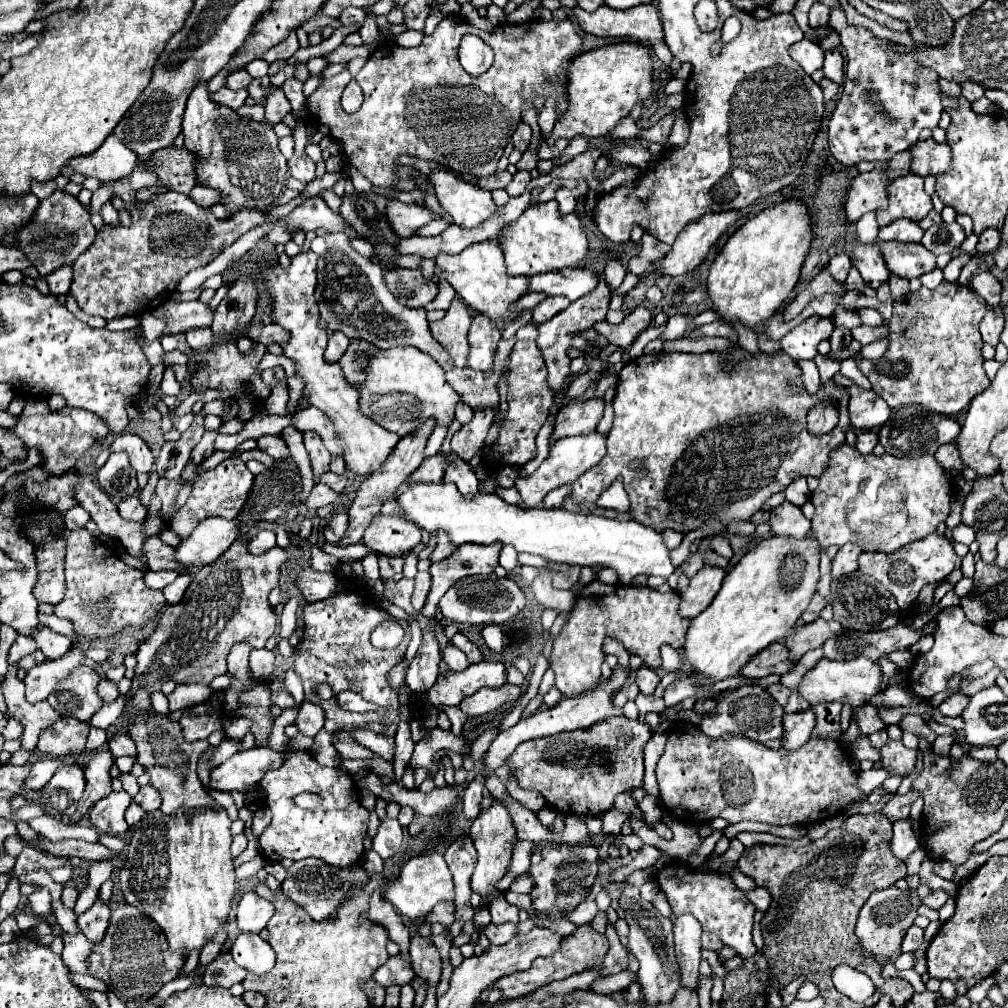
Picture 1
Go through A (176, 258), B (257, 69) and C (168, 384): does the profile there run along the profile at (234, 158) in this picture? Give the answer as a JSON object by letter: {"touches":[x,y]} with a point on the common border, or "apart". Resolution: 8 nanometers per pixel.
{"A":{"touches":[247,208]},"B":"apart","C":"apart"}

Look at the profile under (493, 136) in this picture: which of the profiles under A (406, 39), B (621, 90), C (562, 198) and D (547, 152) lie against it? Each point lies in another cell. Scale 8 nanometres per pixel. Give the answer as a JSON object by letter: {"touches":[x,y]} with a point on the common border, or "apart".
{"A":{"touches":[408,47]},"B":{"touches":[566,82]},"C":"apart","D":"apart"}

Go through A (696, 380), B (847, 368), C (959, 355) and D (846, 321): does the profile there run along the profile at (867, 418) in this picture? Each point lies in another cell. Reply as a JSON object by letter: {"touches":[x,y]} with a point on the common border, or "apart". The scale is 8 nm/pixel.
{"A":{"touches":[847,407]},"B":{"touches":[862,387]},"C":{"touches":[881,398]},"D":"apart"}

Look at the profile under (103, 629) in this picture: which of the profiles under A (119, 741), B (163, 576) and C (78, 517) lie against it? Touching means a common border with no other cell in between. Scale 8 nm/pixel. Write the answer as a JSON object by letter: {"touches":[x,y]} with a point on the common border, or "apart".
{"A":"apart","B":{"touches":[148,585]},"C":{"touches":[74,528]}}

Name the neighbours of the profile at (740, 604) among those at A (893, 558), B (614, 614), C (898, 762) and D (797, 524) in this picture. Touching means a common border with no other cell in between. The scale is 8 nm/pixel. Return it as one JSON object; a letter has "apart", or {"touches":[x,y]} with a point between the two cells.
{"A":"apart","B":{"touches":[685,635]},"C":"apart","D":{"touches":[788,537]}}

